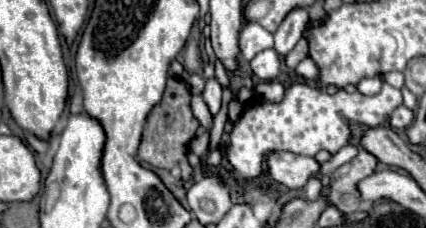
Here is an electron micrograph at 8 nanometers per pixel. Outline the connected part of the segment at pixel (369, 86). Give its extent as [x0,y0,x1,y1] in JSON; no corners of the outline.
[355,77,381,95]

